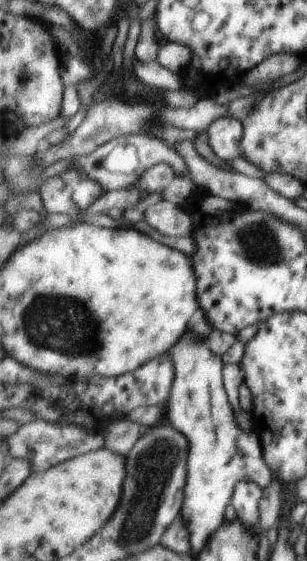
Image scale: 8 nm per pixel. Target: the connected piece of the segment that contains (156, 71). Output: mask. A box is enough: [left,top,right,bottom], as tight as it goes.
[133,58,184,91]

